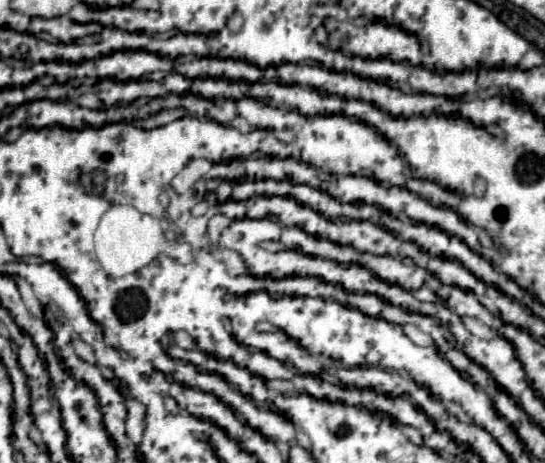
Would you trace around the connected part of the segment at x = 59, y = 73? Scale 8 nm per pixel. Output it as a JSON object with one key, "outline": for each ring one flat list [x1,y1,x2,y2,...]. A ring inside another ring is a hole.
{"outline":[[49,61,49,63,39,63,39,65,33,65,35,69,35,79,37,81,39,77,53,77,57,83,65,83,71,79,71,65,69,63,55,63,55,61]]}

